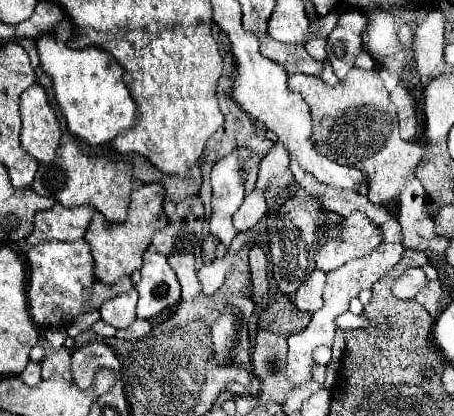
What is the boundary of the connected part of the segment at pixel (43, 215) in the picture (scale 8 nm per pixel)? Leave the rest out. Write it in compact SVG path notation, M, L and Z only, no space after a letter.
M56 203L52 209L38 211L34 215L34 229L26 237L30 247L44 241L76 241L82 239L92 215L96 209L92 207L64 207Z

